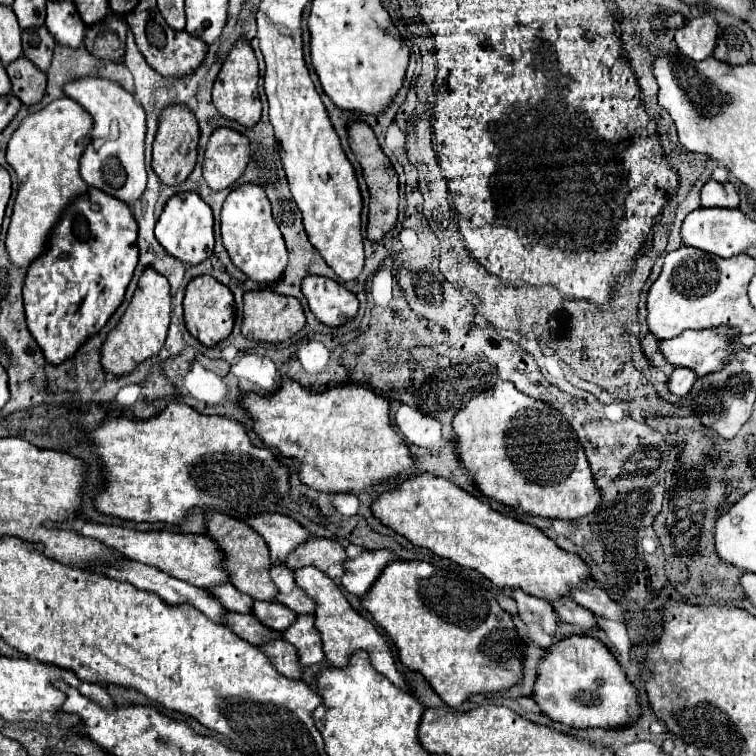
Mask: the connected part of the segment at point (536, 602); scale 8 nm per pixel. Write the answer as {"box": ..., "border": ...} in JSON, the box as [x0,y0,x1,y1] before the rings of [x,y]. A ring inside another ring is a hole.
{"box":[514,590,558,634],"border":[[[514,590],[514,600],[518,604],[518,616],[522,618],[522,622],[540,622],[548,634],[556,630],[558,616],[546,600],[534,598],[524,590]]]}

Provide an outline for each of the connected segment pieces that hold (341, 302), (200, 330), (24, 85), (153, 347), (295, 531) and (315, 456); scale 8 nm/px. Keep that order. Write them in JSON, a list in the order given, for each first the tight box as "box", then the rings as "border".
[{"box":[302,276,358,326],"border":[[[306,276],[302,280],[302,292],[310,310],[326,326],[340,326],[358,312],[358,298],[354,292],[326,276]]]},{"box":[184,274,234,346],"border":[[[208,274],[192,278],[186,286],[186,296],[184,296],[184,320],[188,332],[206,346],[214,346],[220,340],[228,338],[234,326],[234,296],[230,288],[220,284],[216,278]]]},{"box":[6,56,46,106],"border":[[[20,56],[6,66],[6,72],[12,82],[12,92],[18,94],[22,104],[32,106],[42,100],[46,90],[46,72],[36,68],[26,56]]]},{"box":[102,270,170,376],"border":[[[144,270],[140,276],[138,288],[132,296],[130,306],[126,308],[124,316],[116,324],[114,330],[108,332],[104,344],[102,344],[102,366],[106,372],[112,372],[114,376],[124,376],[136,368],[136,364],[144,362],[146,358],[160,352],[166,340],[170,324],[170,284],[168,280],[156,272],[156,270]]]},{"box":[246,512,310,564],"border":[[[276,512],[252,516],[246,520],[246,524],[264,538],[270,550],[272,564],[282,564],[286,556],[290,554],[290,550],[306,542],[306,538],[310,536],[310,532],[302,528],[296,520],[292,520],[286,514],[276,514]]]},{"box":[240,378,414,492],"border":[[[282,378],[280,388],[272,394],[254,394],[248,392],[242,396],[240,406],[246,410],[246,414],[252,420],[252,430],[258,434],[258,438],[272,448],[278,448],[278,452],[284,458],[294,458],[300,462],[298,476],[300,480],[322,492],[358,492],[366,490],[374,484],[384,484],[390,478],[404,478],[412,474],[414,460],[410,458],[408,446],[404,440],[392,430],[388,420],[388,402],[374,394],[366,386],[358,384],[342,384],[336,388],[330,388],[326,392],[310,392],[302,388],[292,378]]]}]

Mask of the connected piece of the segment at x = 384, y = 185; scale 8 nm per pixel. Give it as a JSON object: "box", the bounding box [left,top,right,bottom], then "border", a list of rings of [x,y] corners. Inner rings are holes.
{"box":[348,120,398,242],"border":[[[350,120],[348,122],[348,138],[350,138],[350,148],[352,148],[354,156],[362,166],[364,180],[366,180],[368,192],[370,192],[366,236],[372,242],[378,242],[388,230],[394,228],[394,222],[398,218],[398,176],[396,176],[396,170],[392,168],[388,156],[378,146],[378,140],[376,140],[372,128],[364,120]]]}

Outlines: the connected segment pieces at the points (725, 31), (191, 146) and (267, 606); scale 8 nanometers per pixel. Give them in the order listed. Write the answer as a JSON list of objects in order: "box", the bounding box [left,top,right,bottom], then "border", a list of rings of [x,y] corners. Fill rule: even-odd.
[{"box":[714,26,750,64],"border":[[[736,26],[720,28],[714,56],[716,56],[718,60],[730,62],[730,64],[748,62],[748,60],[750,60],[750,44],[748,44],[744,32],[738,30]]]},{"box":[152,104,200,186],"border":[[[174,104],[174,106],[168,106],[168,108],[162,110],[160,122],[158,122],[158,132],[156,132],[156,138],[154,138],[152,168],[164,184],[168,184],[168,186],[180,184],[194,170],[198,136],[200,136],[198,122],[196,122],[196,116],[190,108],[186,108],[182,104]]]},{"box":[252,600,294,632],"border":[[[254,600],[252,614],[256,616],[258,622],[262,622],[264,626],[268,626],[270,630],[276,630],[276,632],[282,632],[286,626],[290,626],[290,622],[294,622],[294,612],[286,610],[286,606],[278,604],[278,602]]]}]

